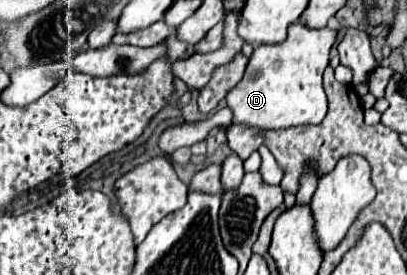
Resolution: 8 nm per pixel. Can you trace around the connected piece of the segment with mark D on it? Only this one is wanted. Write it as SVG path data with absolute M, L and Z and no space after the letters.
M298 23L290 29L290 37L286 37L282 45L256 47L242 81L226 95L226 103L234 113L232 123L256 129L284 129L320 123L328 111L322 73L328 67L328 53L334 41L336 31L328 27L308 29Z

